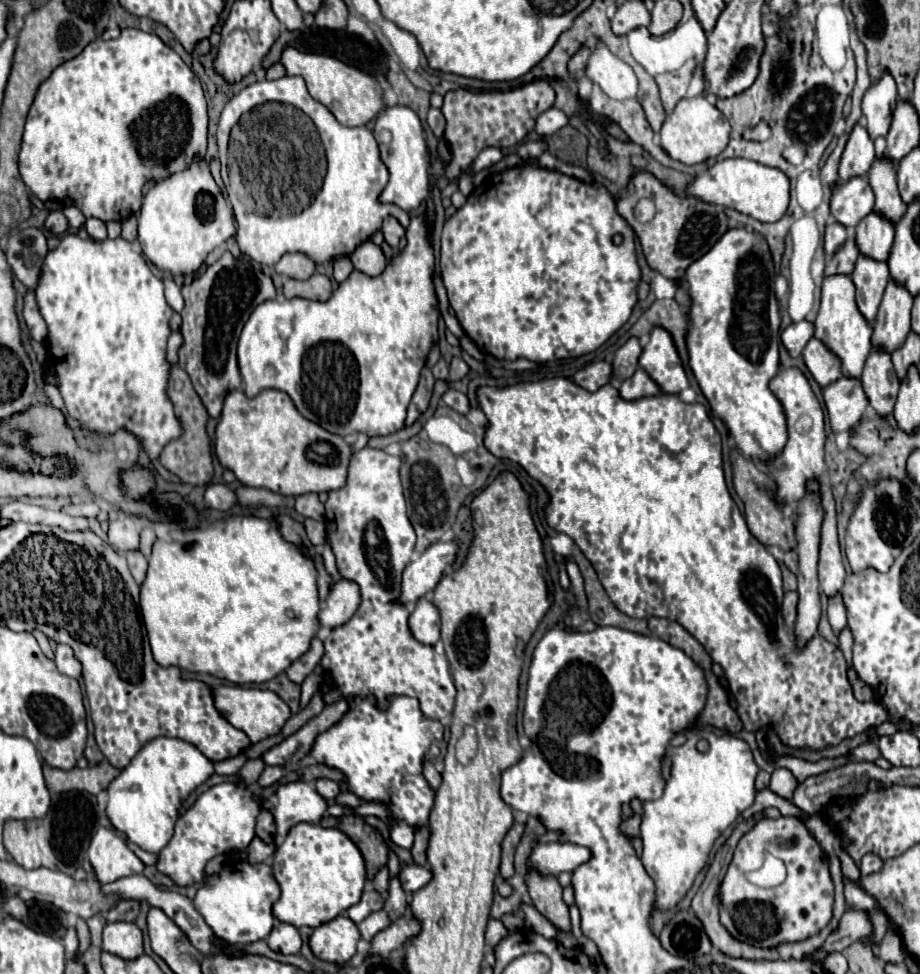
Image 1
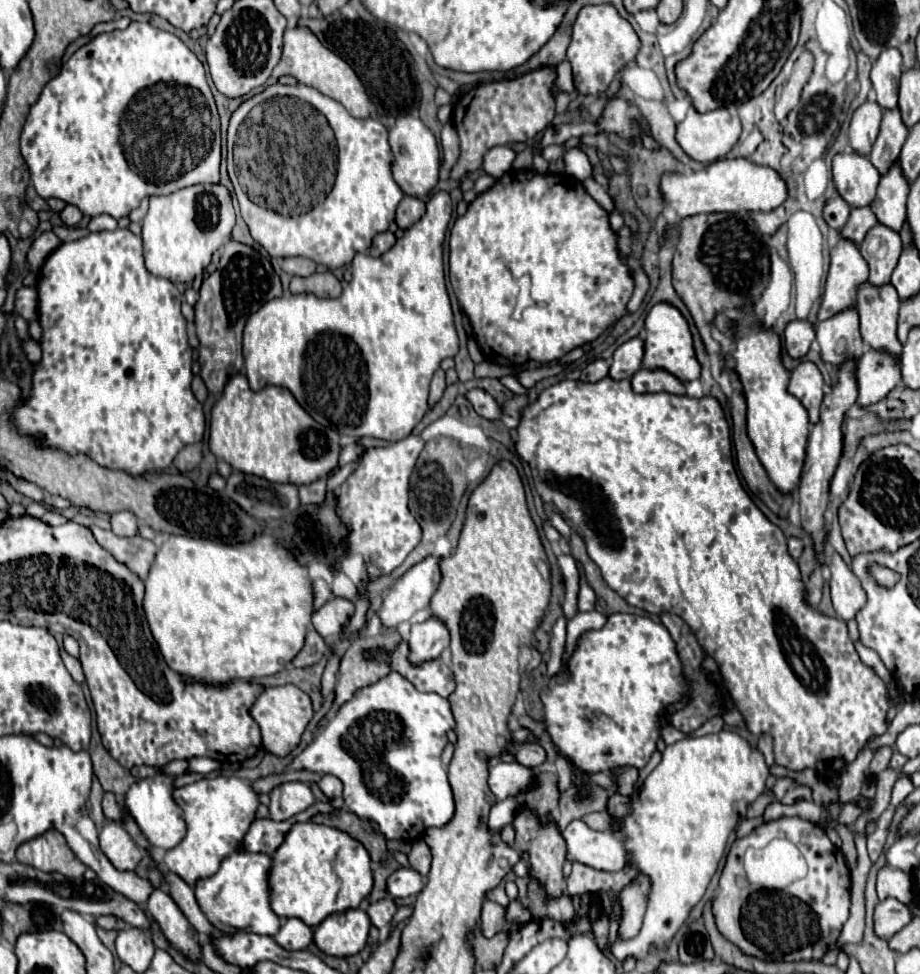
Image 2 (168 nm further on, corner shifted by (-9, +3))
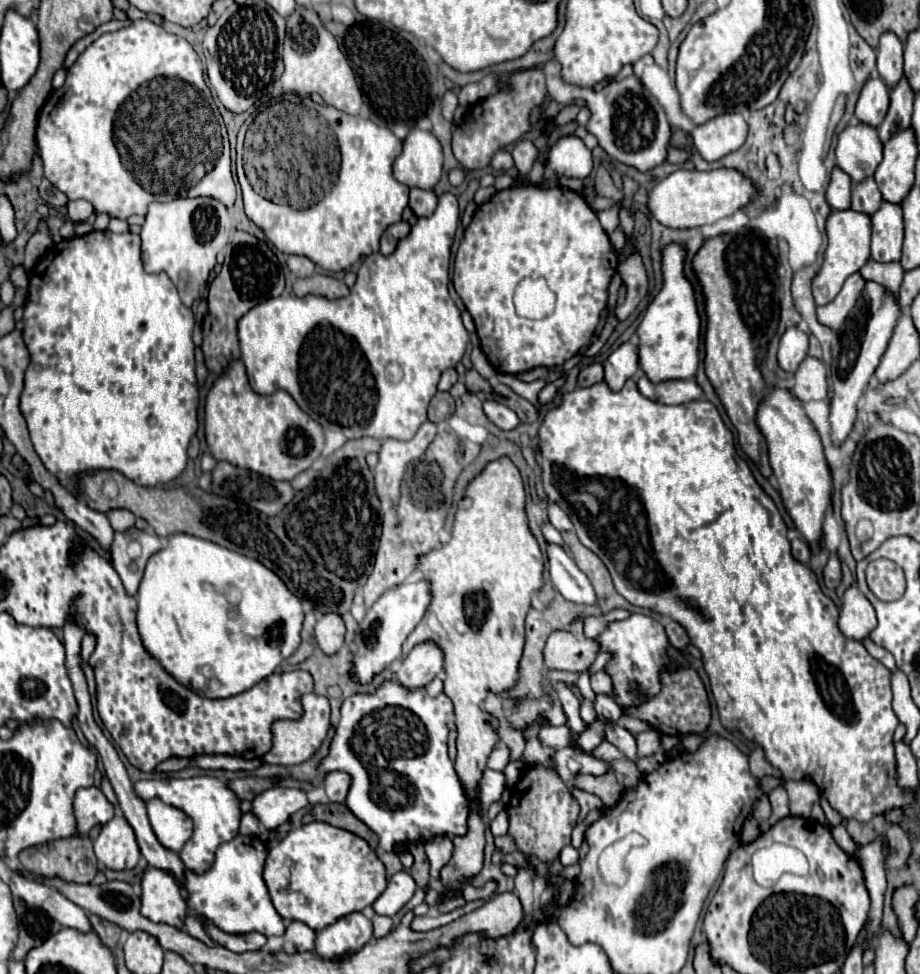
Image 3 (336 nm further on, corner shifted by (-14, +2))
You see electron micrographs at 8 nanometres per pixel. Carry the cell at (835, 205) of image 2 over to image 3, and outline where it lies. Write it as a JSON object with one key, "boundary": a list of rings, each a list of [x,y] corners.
{"boundary":[[[834,168],[830,176],[830,186],[826,190],[826,202],[832,210],[848,210],[850,208],[850,186],[852,180],[840,168]]]}

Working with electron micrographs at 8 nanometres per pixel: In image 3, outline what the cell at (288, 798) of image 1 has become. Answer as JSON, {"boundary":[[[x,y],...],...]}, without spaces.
{"boundary":[[[274,786],[254,798],[252,812],[268,830],[274,830],[280,824],[284,824],[292,814],[302,810],[306,804],[308,804],[306,792],[298,788]]]}

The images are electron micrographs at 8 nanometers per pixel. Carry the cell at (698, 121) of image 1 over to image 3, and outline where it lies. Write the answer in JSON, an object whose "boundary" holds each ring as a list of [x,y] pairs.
{"boundary":[[[720,114],[706,124],[694,126],[690,132],[694,148],[706,162],[720,160],[722,156],[738,150],[748,136],[748,124],[742,114]]]}

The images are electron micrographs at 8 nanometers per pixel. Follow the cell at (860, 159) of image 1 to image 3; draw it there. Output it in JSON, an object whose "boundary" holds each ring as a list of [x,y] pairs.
{"boundary":[[[868,78],[864,84],[858,104],[856,104],[856,118],[858,122],[866,122],[866,126],[878,128],[888,110],[888,86],[880,78]]]}

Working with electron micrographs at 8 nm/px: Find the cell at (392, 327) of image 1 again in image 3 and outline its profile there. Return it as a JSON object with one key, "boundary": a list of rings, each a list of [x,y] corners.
{"boundary":[[[446,192],[442,196],[438,196],[438,206],[434,210],[434,214],[430,218],[418,218],[418,222],[412,226],[410,234],[406,238],[402,238],[396,246],[396,250],[390,256],[382,256],[382,254],[370,254],[364,258],[360,270],[358,270],[358,280],[350,290],[350,296],[340,298],[340,300],[328,300],[322,296],[278,296],[278,298],[270,298],[266,302],[260,302],[258,306],[254,306],[248,314],[244,314],[238,322],[238,338],[240,338],[240,348],[242,348],[242,362],[246,366],[248,372],[248,380],[254,392],[258,394],[272,394],[274,386],[278,384],[278,388],[290,392],[290,396],[296,400],[296,404],[310,416],[314,418],[322,428],[326,430],[334,430],[334,432],[342,432],[346,438],[362,438],[362,436],[372,436],[372,438],[396,438],[396,440],[410,440],[418,426],[422,426],[422,422],[426,422],[426,410],[428,410],[428,402],[430,398],[436,394],[436,384],[440,380],[440,374],[446,368],[454,368],[460,358],[464,356],[466,344],[468,344],[468,332],[462,324],[462,316],[460,310],[456,308],[456,304],[452,302],[450,294],[448,294],[448,266],[450,266],[450,246],[454,240],[458,228],[458,200],[454,194]]]}

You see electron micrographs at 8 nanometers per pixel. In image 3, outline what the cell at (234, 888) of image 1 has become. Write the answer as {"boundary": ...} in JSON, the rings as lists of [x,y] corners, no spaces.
{"boundary":[[[236,836],[234,840],[220,844],[216,850],[214,866],[208,870],[208,874],[198,876],[186,872],[188,910],[192,910],[196,916],[204,916],[228,934],[260,932],[266,938],[282,936],[286,930],[286,922],[282,922],[282,916],[274,910],[262,878],[266,858],[266,844],[254,836]]]}

